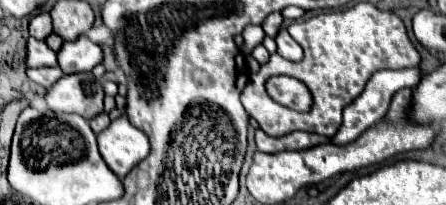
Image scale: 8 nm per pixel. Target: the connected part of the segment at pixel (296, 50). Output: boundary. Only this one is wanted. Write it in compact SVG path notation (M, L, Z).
M281 29L275 37L277 41L277 53L289 61L301 61L303 59L303 49L299 43L295 43L295 39L287 33L287 29Z

